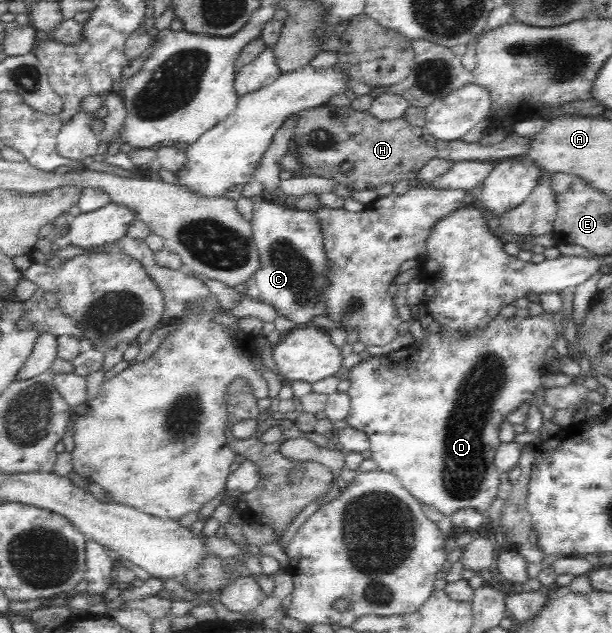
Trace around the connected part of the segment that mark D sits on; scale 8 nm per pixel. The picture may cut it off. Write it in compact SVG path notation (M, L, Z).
M539 315L539 317L513 317L505 319L505 317L497 317L493 319L481 333L471 333L471 335L461 336L460 338L449 338L448 333L443 331L438 335L425 335L425 339L421 342L415 341L412 344L401 348L398 351L389 352L380 356L363 354L362 360L355 364L351 369L348 378L351 380L348 395L350 398L350 409L346 415L346 420L349 426L363 431L369 438L369 449L371 450L371 459L376 463L379 470L393 473L399 478L401 485L416 497L419 501L432 505L439 513L447 517L451 517L457 510L472 507L483 511L487 515L487 509L493 499L497 495L497 486L500 484L499 474L494 464L494 457L499 447L499 425L501 421L513 411L517 409L523 401L530 401L533 398L534 392L542 387L541 384L541 367L545 365L545 351L549 347L553 347L553 341L558 333L564 331L563 315Z

